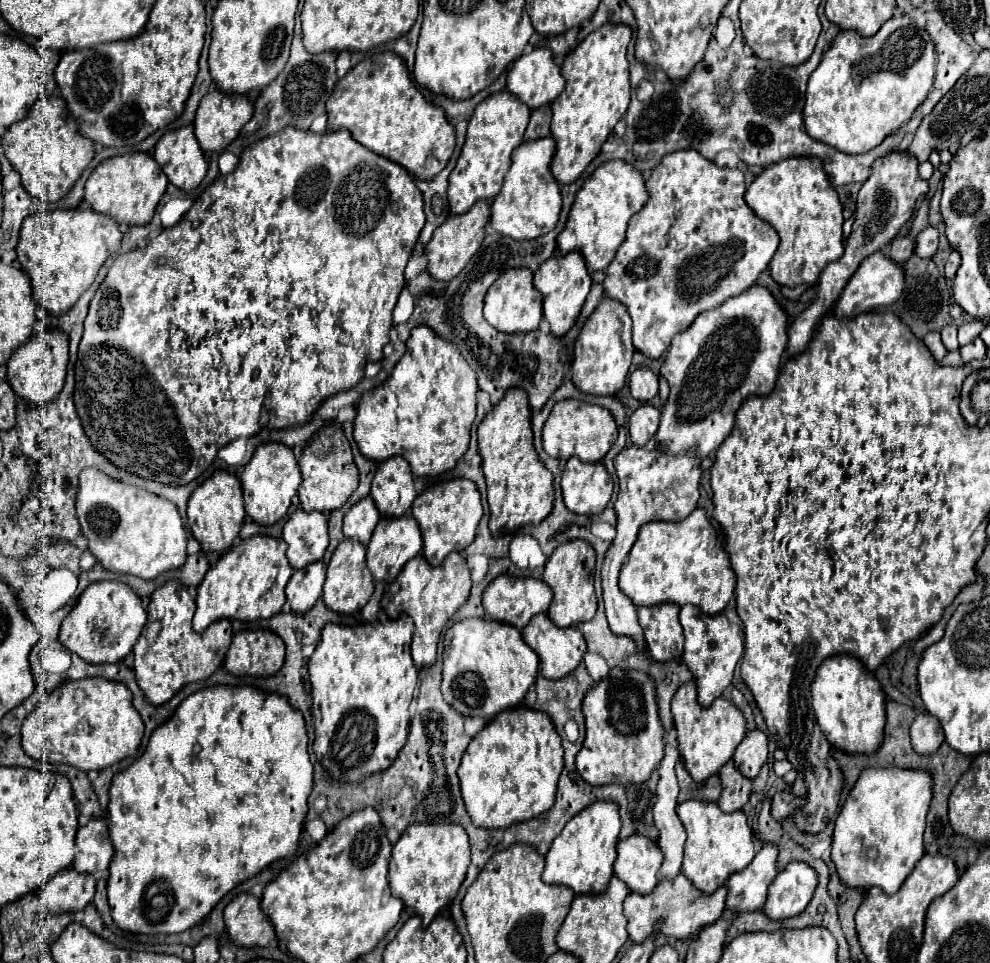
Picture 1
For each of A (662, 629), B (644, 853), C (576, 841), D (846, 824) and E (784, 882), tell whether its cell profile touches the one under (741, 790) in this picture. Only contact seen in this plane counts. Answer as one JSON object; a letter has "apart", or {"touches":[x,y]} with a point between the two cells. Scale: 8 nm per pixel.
{"A":"apart","B":"apart","C":"apart","D":"apart","E":"apart"}

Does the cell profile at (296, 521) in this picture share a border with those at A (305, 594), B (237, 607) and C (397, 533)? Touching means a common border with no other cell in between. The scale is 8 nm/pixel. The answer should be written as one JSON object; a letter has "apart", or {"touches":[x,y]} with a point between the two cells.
{"A":{"touches":[307,564]},"B":{"touches":[286,553]},"C":"apart"}

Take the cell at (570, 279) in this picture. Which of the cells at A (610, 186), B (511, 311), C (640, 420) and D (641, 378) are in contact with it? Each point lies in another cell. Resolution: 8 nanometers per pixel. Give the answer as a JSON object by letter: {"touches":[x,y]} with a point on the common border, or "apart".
{"A":{"touches":[579,253]},"B":{"touches":[539,292]},"C":"apart","D":"apart"}

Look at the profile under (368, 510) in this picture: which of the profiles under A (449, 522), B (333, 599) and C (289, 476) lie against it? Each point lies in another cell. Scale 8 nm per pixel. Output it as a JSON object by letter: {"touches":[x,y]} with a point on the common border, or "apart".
{"A":"apart","B":{"touches":[357,539]},"C":"apart"}

